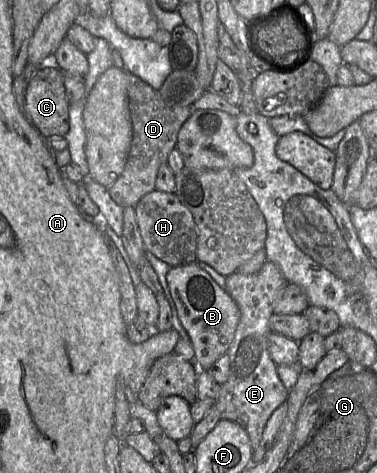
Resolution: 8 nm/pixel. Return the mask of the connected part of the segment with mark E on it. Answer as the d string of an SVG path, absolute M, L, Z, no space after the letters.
M268 260L255 274L234 272L226 277L224 289L238 306L240 319L227 352L229 377L221 384L214 406L219 411L221 419L234 421L246 430L252 450L258 447L271 414L286 402L289 393L280 380L277 364L273 362L268 351L270 318L273 315L274 302L286 284L279 268Z

